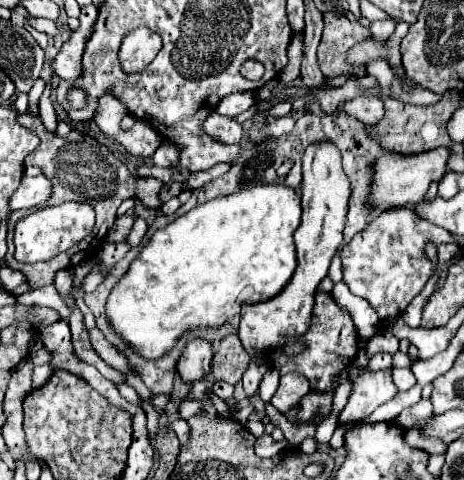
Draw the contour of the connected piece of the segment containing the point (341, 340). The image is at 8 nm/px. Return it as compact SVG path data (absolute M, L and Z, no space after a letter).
M317 291L317 295L315 295L311 327L303 337L299 337L299 341L307 343L307 349L301 355L287 357L281 351L281 347L277 347L275 351L269 351L269 357L273 357L273 367L277 367L281 371L281 375L297 371L297 373L305 375L311 383L311 389L317 389L317 391L329 391L333 387L333 379L345 367L349 367L353 363L357 349L359 349L359 337L357 337L357 329L353 325L351 315L345 309L341 309L329 293L323 293L323 291Z

